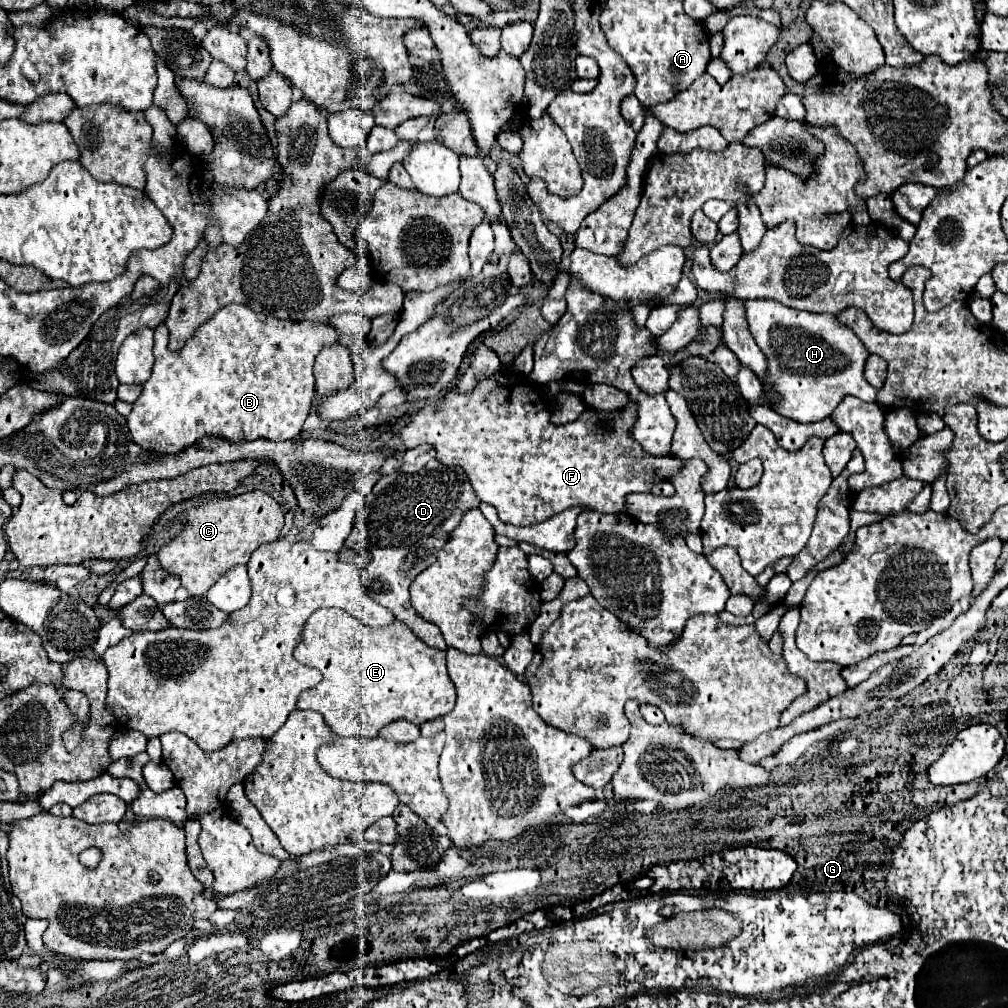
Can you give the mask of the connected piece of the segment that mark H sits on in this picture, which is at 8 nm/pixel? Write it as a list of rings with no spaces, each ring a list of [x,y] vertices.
[[[746,300],[746,320],[756,344],[766,356],[766,380],[778,396],[778,402],[768,400],[768,404],[778,414],[808,424],[828,418],[848,394],[864,402],[876,402],[878,390],[864,378],[870,352],[836,314],[800,312],[774,300]]]

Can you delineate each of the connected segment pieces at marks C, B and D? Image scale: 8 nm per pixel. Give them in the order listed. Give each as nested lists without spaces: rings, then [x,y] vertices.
[[[246,492],[232,498],[212,498],[198,508],[186,510],[180,532],[160,548],[158,560],[170,574],[180,576],[182,586],[192,594],[204,594],[230,568],[248,564],[250,554],[268,542],[276,542],[284,526],[284,512],[266,492]]]
[[[242,304],[220,308],[210,320],[196,328],[196,334],[186,340],[178,356],[168,350],[168,328],[154,328],[154,370],[144,384],[140,398],[126,416],[132,440],[146,452],[178,454],[202,436],[218,436],[228,442],[242,440],[294,440],[310,412],[314,398],[314,358],[326,344],[340,340],[338,330],[330,322],[294,322],[264,316]]]
[[[440,466],[416,474],[392,472],[382,476],[366,496],[366,506],[356,514],[350,536],[344,540],[338,558],[360,568],[360,582],[366,594],[386,606],[396,620],[410,626],[428,646],[448,650],[438,626],[426,622],[410,604],[410,582],[436,562],[438,550],[448,542],[450,532],[460,524],[466,510],[476,508],[480,500],[470,486],[464,470],[458,466]]]

